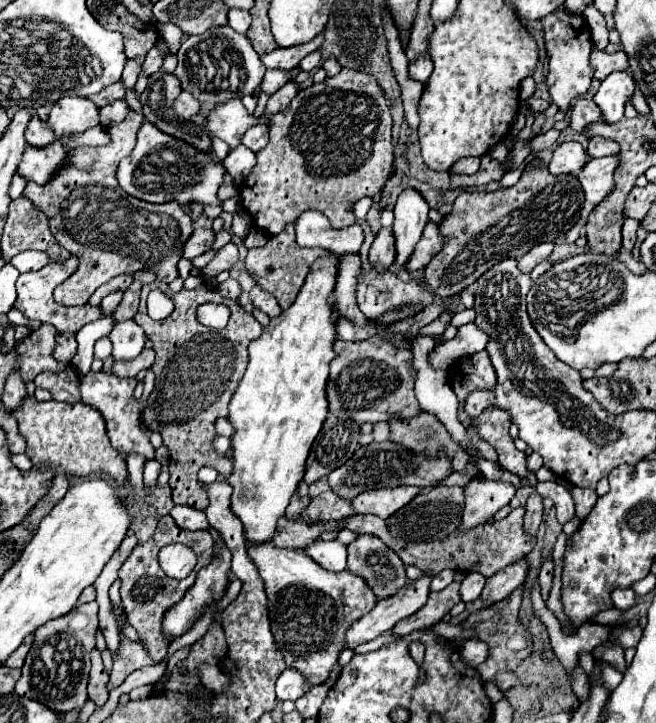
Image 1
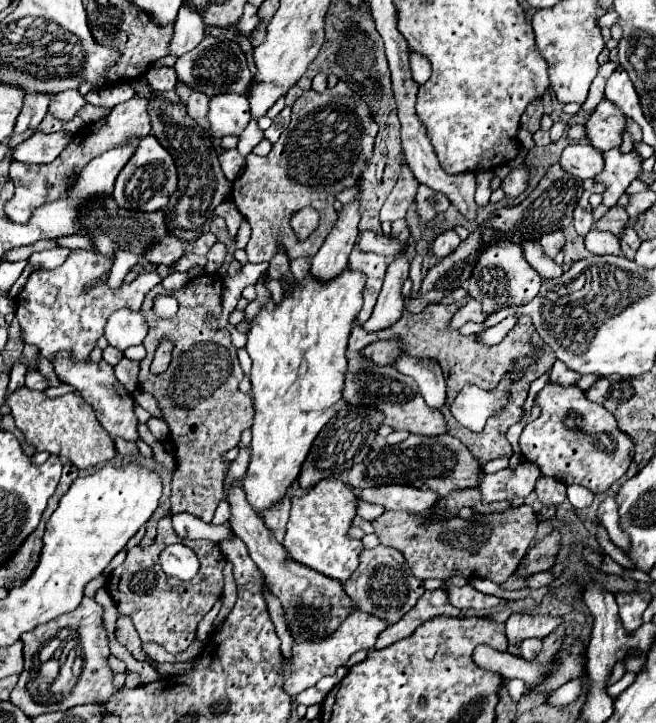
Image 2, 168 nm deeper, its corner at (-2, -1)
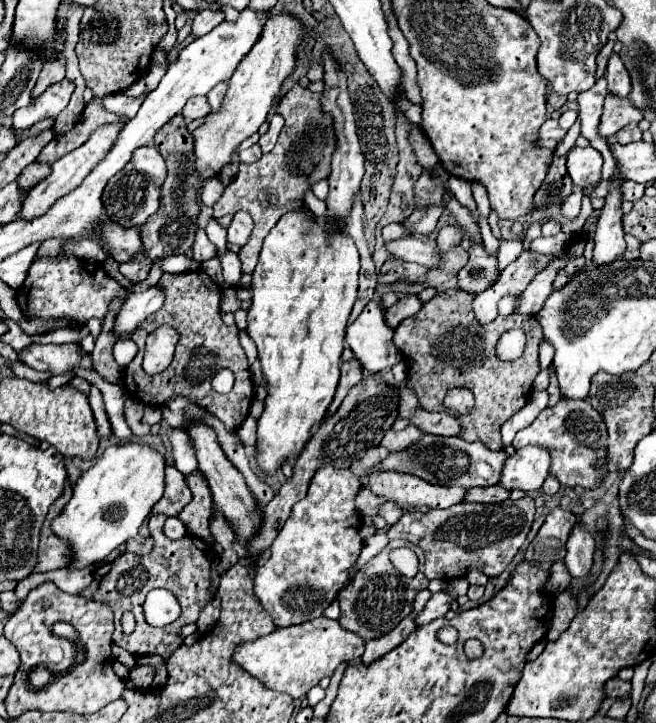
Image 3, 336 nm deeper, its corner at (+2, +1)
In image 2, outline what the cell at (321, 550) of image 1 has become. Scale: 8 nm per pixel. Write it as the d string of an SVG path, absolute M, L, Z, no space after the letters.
M340 479L320 481L306 495L294 497L288 531L284 537L288 559L344 583L356 571L358 557L364 549L362 541L348 535L348 529L356 515L356 500L352 487Z

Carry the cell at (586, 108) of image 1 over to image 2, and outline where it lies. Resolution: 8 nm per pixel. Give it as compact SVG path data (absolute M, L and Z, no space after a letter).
M608 99L600 101L600 105L586 123L588 141L600 151L620 147L622 133L626 131L626 119L628 117L620 109L616 109L616 105L612 105Z

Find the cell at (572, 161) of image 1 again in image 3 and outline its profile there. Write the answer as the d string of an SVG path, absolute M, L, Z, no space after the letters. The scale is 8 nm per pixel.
M572 147L568 151L568 175L572 177L574 185L586 187L596 185L600 181L602 169L602 155L594 147Z

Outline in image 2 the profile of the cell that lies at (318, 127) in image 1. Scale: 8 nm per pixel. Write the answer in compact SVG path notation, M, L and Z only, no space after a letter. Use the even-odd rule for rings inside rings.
M338 81L336 87L326 89L324 93L310 89L296 99L292 105L292 121L288 129L282 131L272 151L266 157L250 153L246 157L244 173L238 177L240 181L234 181L238 199L232 201L252 225L252 237L246 245L250 263L272 259L280 243L288 249L292 259L314 257L318 253L338 217L334 195L358 183L372 155L376 133L378 125L372 121L362 97L348 89L344 81ZM304 207L312 207L320 213L320 225L306 241L298 241L298 235L290 227L290 217Z

